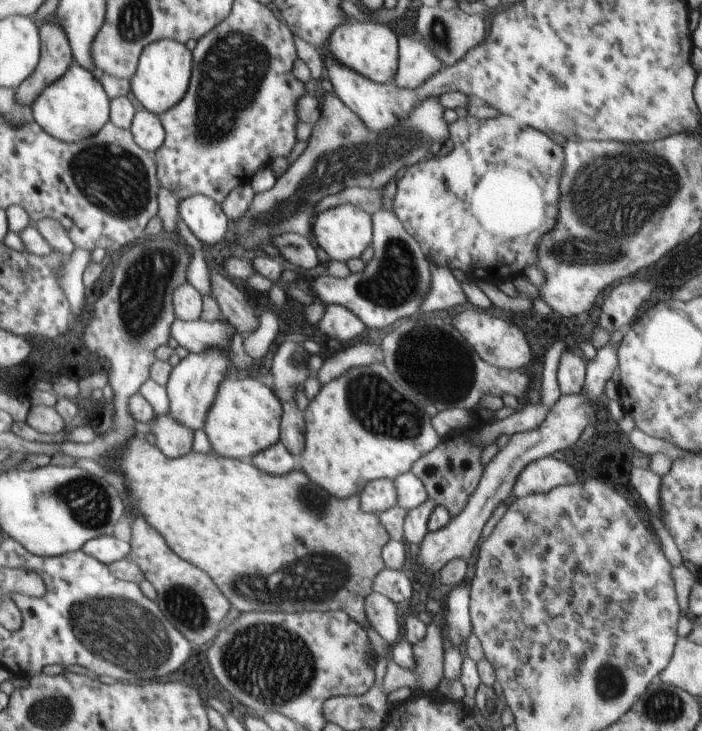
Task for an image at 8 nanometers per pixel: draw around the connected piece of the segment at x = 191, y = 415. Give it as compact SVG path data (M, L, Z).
M208 347L205 351L199 353L189 353L185 358L180 359L180 362L171 370L169 379L165 387L170 401L170 413L180 424L198 430L205 425L208 411L216 400L218 389L221 387L221 382L229 374L234 374L229 352L226 347Z

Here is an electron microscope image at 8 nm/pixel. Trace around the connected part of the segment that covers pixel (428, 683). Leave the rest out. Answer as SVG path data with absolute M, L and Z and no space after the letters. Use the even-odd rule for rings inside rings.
M436 620L427 626L427 633L416 644L408 647L413 652L414 666L402 668L389 660L384 692L394 692L404 686L422 694L435 694L443 676L443 642Z

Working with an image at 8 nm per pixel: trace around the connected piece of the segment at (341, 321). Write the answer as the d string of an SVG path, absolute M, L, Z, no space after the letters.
M338 305L326 307L317 324L322 339L336 342L350 342L366 330L366 325L350 309Z

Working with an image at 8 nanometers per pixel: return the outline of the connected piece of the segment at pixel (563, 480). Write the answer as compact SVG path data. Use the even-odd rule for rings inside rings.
M553 455L531 462L518 475L513 493L519 499L528 495L547 493L562 485L578 483L576 472L565 461Z

